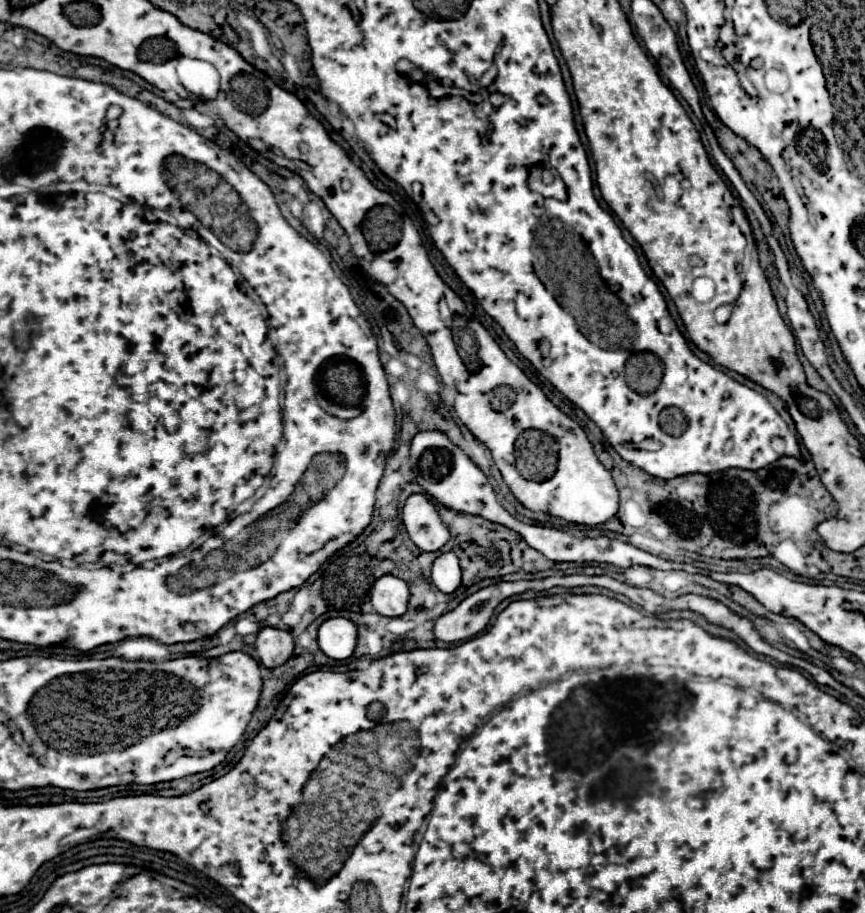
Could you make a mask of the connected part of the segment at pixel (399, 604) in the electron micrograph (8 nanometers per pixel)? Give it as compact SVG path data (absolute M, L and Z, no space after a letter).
M394 575L380 577L370 591L370 603L372 603L374 611L380 615L386 615L386 617L404 615L408 597L410 597L408 585Z

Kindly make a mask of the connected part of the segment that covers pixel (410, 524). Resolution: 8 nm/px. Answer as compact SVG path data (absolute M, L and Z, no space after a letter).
M410 495L402 509L402 521L410 539L422 551L438 551L450 539L450 531L442 523L436 507L426 495Z

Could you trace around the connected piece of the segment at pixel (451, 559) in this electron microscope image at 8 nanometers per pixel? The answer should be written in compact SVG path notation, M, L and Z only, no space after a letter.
M455 553L441 554L432 565L432 581L442 593L454 593L460 587L462 571Z

